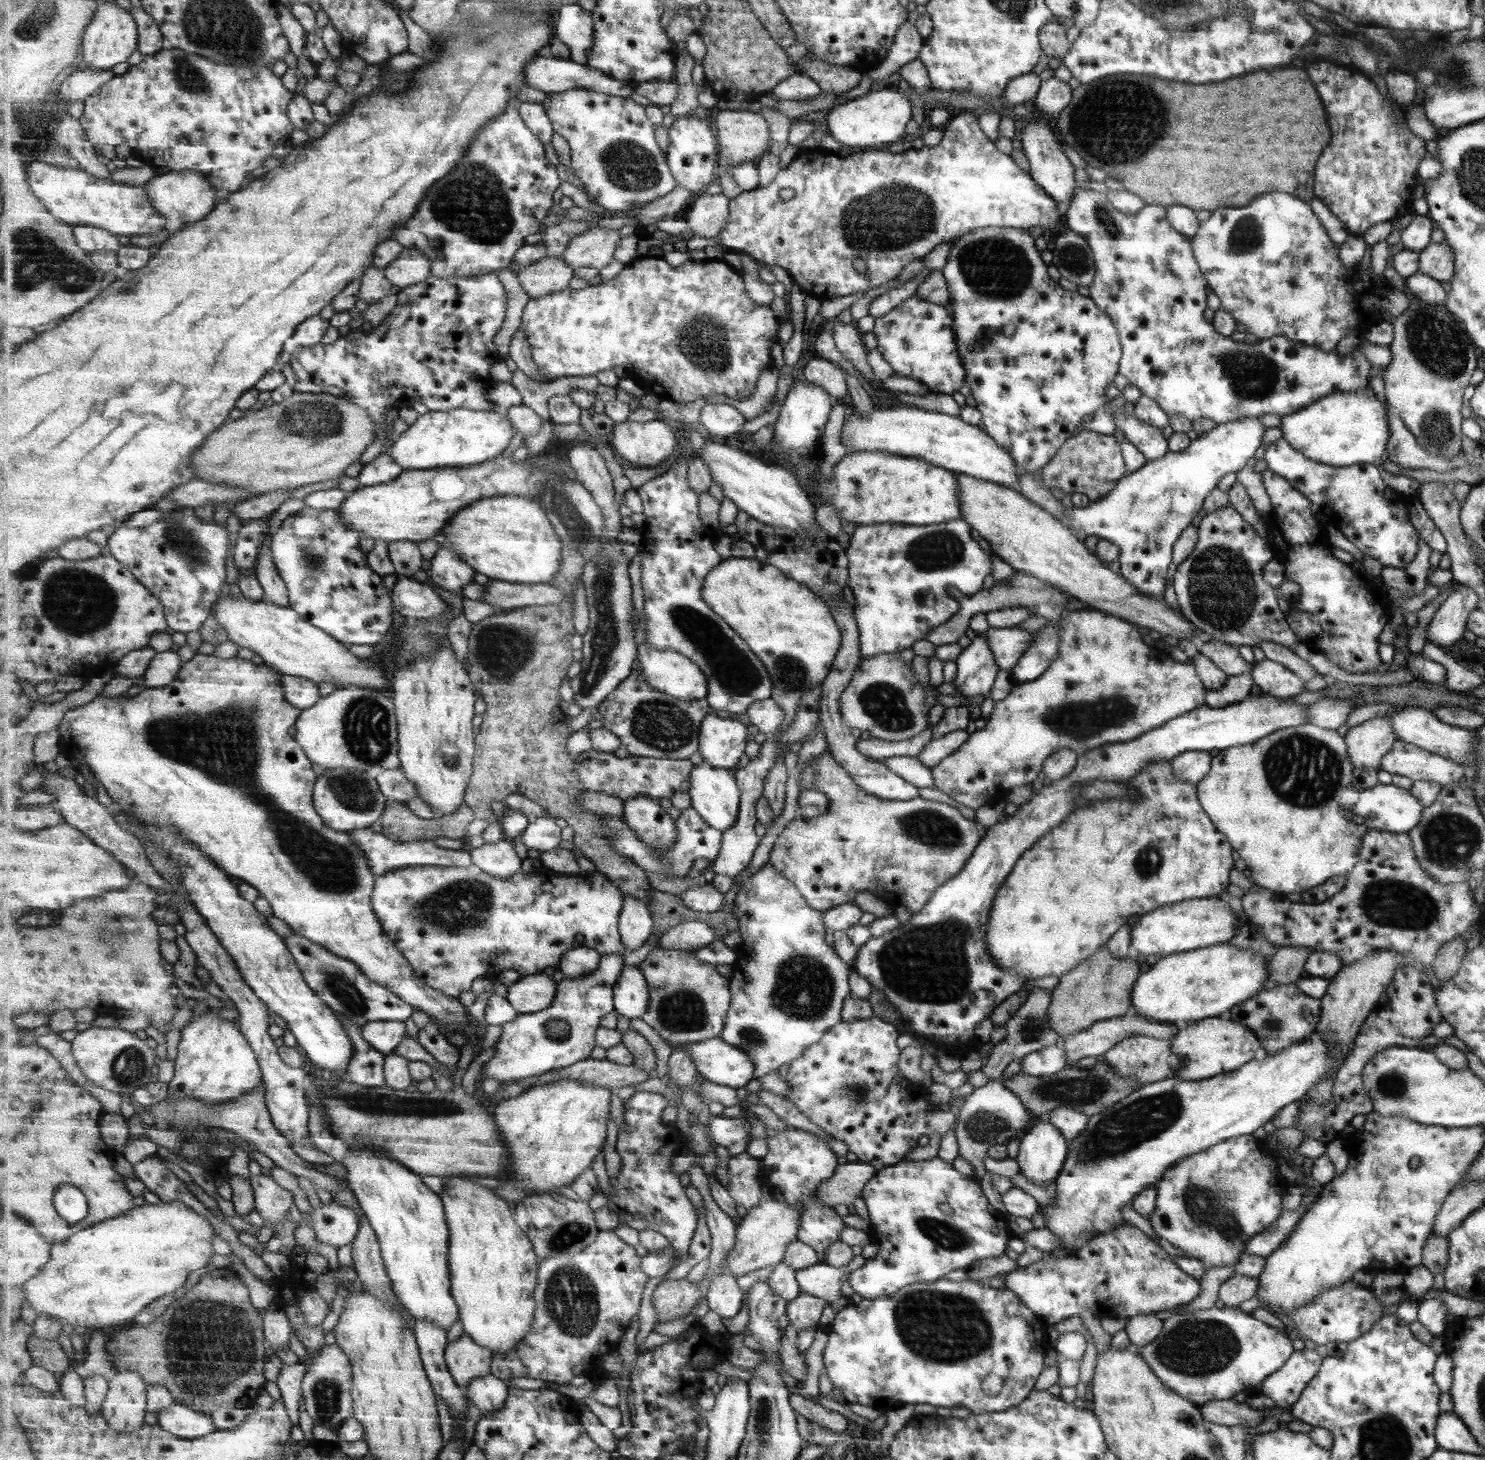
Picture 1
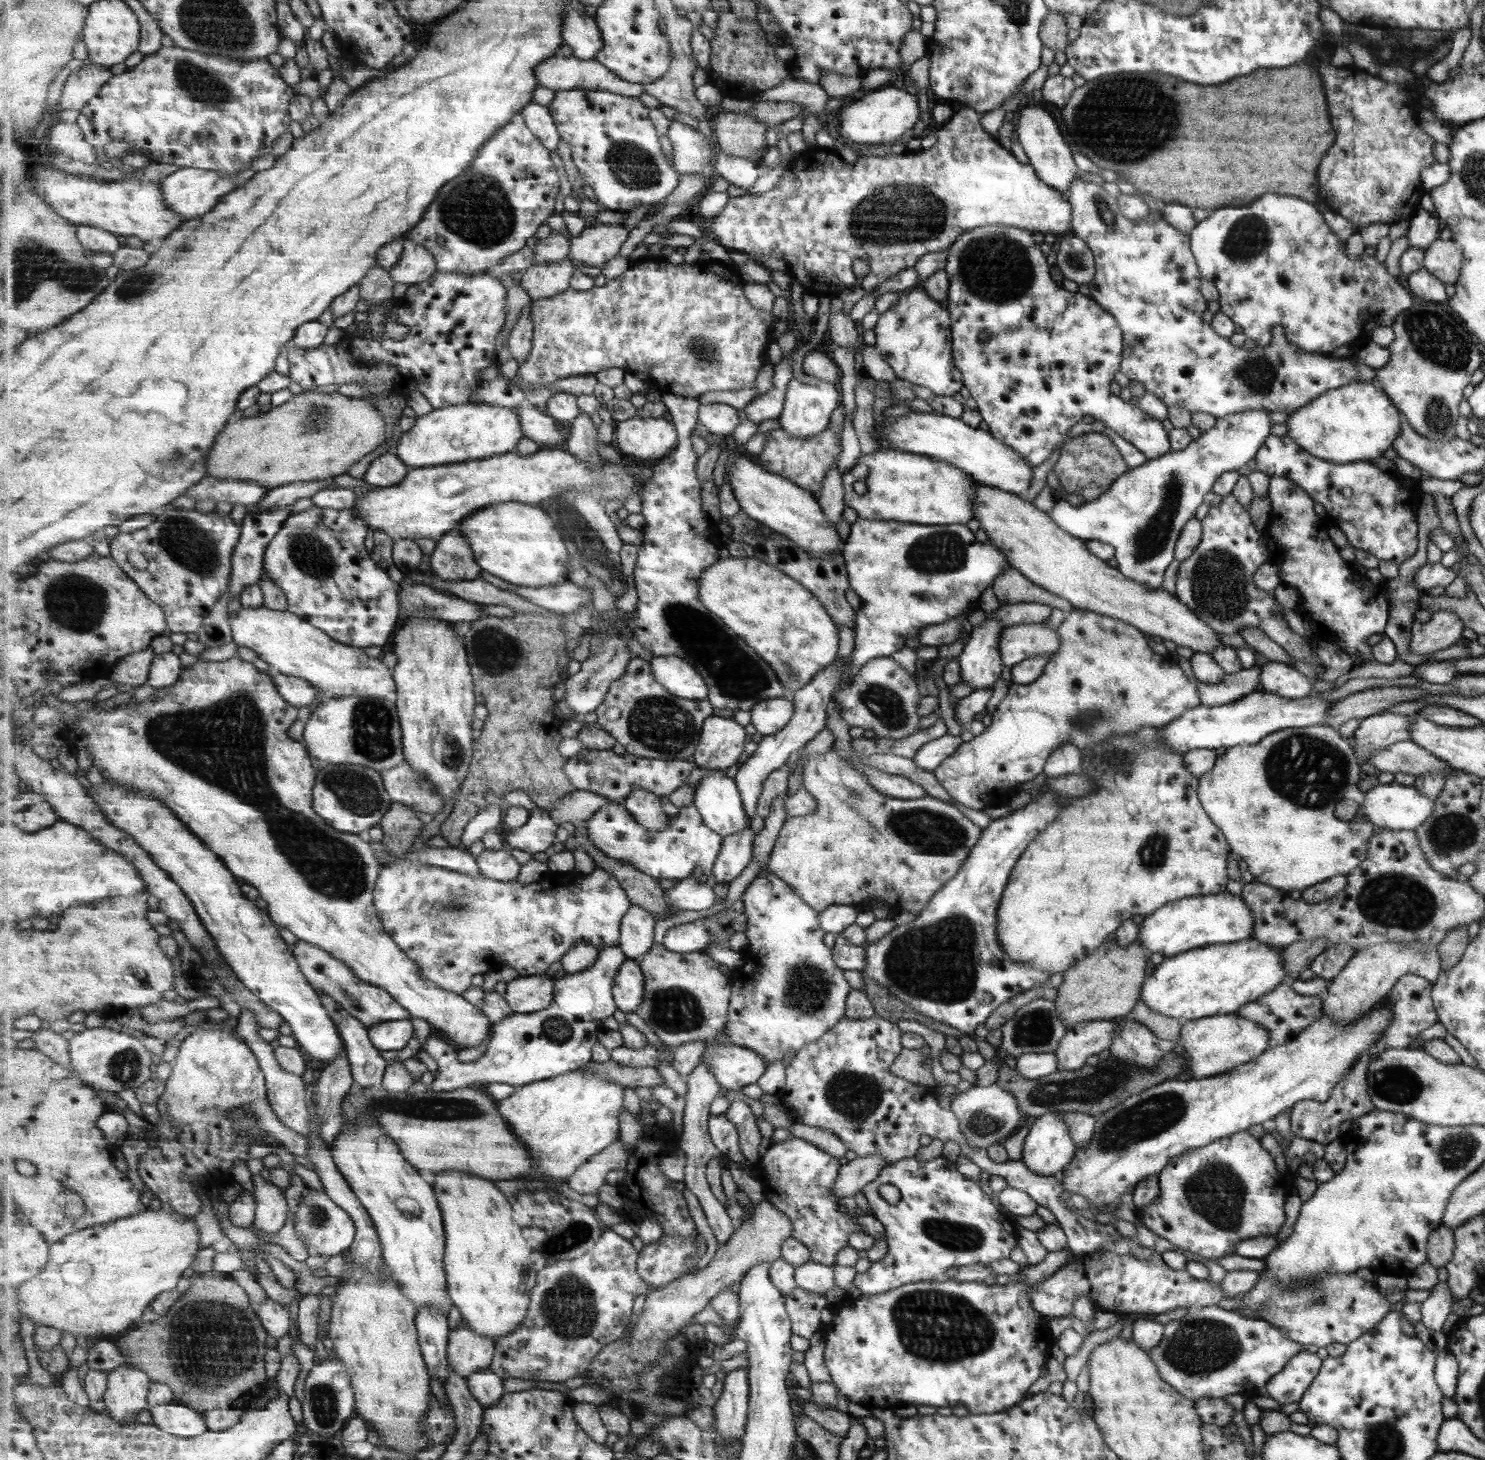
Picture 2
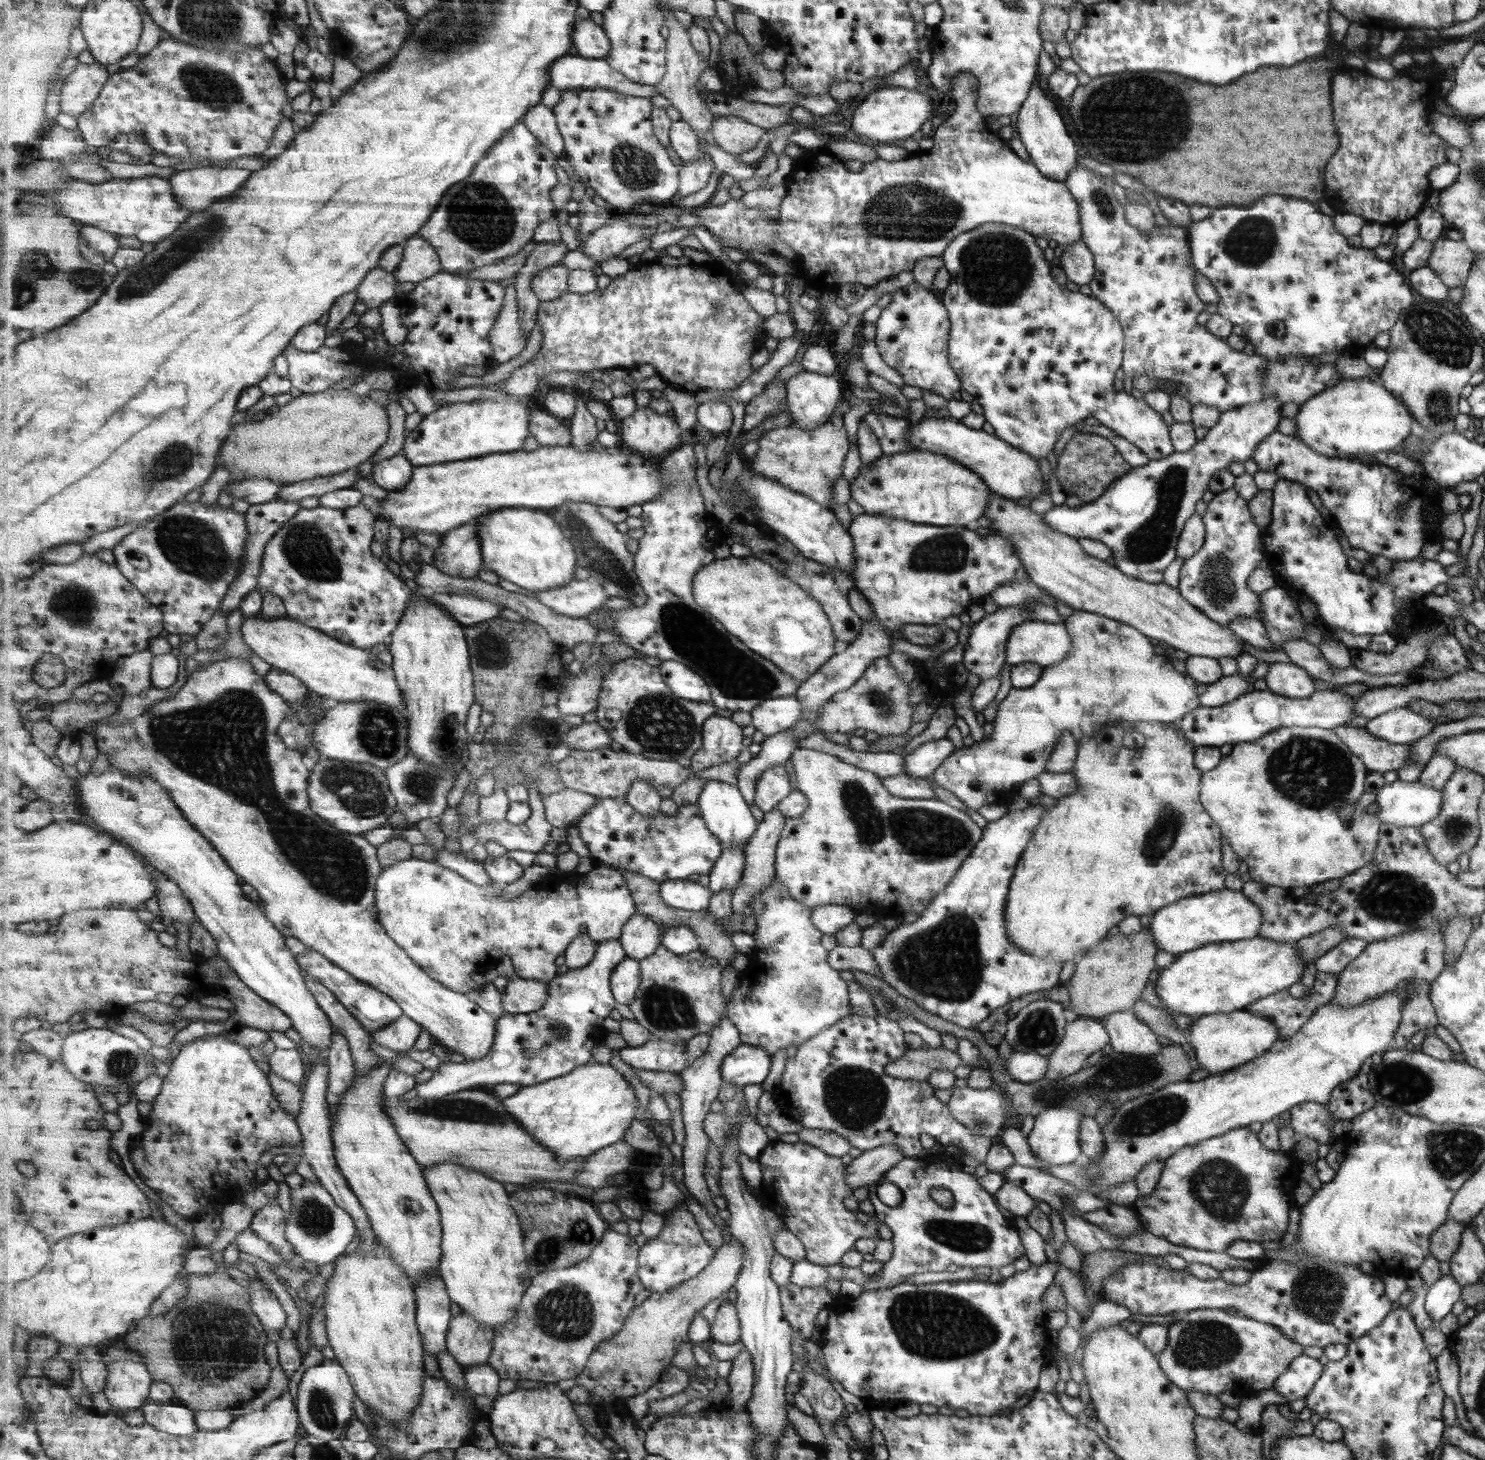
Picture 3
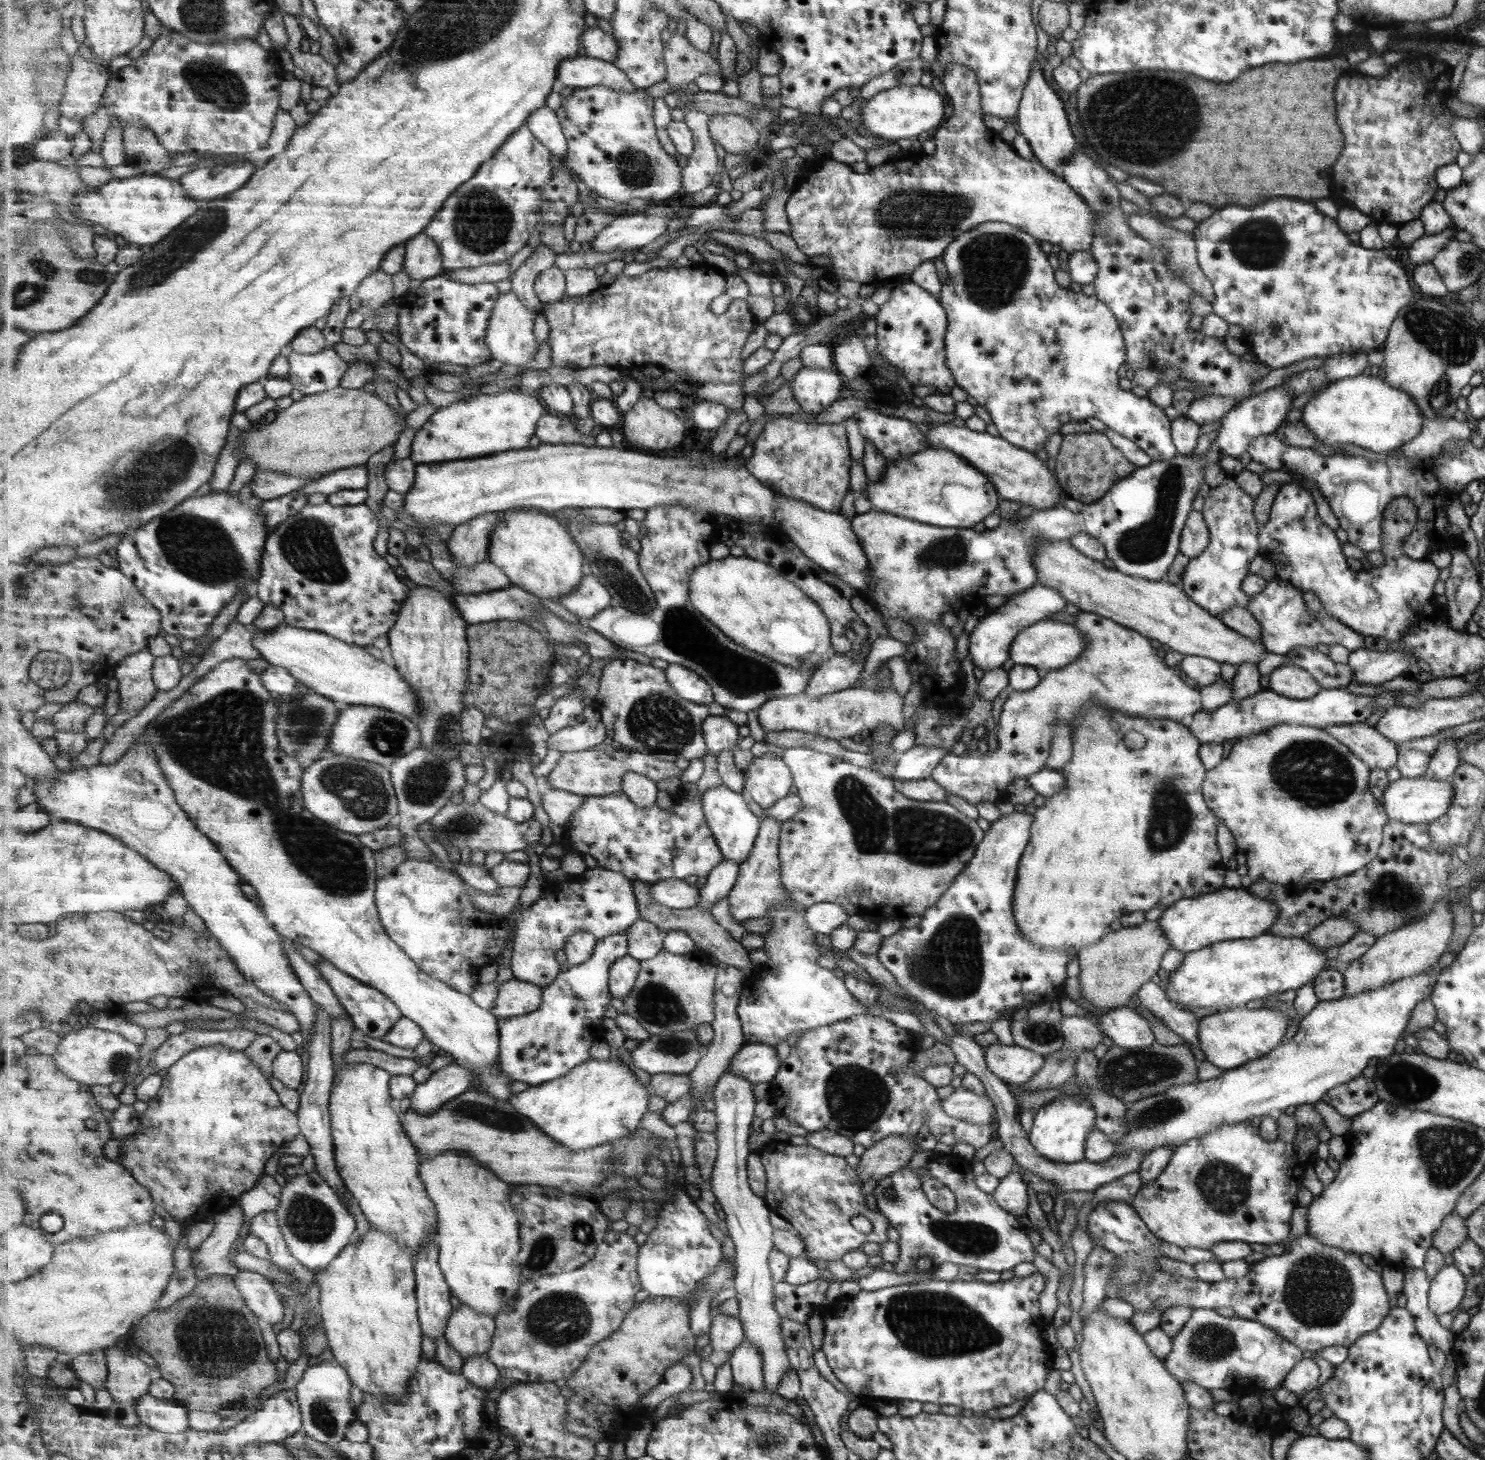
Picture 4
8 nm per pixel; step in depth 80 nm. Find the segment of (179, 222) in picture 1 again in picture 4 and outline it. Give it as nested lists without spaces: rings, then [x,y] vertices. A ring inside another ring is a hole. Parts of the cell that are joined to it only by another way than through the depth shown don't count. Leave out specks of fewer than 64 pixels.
[[[239,161],[227,167],[218,164],[214,167],[194,169],[179,179],[186,187],[186,193],[200,203],[233,194],[249,182],[256,170],[251,162]]]

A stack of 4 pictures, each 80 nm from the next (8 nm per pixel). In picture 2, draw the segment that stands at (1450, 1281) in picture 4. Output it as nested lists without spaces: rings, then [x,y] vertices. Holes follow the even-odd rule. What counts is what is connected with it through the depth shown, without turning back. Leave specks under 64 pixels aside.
[[[1437,1282],[1431,1290],[1429,1296],[1420,1303],[1421,1324],[1429,1330],[1439,1332],[1447,1315],[1451,1313],[1454,1299],[1447,1289],[1447,1282]]]

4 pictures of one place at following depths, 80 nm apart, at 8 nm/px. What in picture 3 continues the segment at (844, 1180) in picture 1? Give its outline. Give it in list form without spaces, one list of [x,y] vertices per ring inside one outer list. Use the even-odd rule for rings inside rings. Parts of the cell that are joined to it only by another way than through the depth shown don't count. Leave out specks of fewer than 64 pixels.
[[[884,1144],[873,1150],[865,1150],[861,1152],[861,1154],[847,1164],[845,1174],[846,1186],[848,1186],[850,1190],[855,1190],[855,1188],[861,1188],[861,1186],[867,1186],[872,1182],[879,1181],[882,1174],[886,1170],[889,1170],[900,1158],[902,1158],[902,1156],[900,1156],[900,1152],[894,1144]]]

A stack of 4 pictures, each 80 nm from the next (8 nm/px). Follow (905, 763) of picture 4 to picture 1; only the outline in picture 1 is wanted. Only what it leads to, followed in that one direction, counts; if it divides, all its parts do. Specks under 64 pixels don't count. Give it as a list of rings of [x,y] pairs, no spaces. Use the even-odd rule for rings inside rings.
[[[965,729],[954,730],[939,737],[931,737],[931,740],[917,755],[917,760],[921,762],[925,768],[933,768],[937,763],[941,762],[945,756],[949,756],[967,740],[968,734]]]

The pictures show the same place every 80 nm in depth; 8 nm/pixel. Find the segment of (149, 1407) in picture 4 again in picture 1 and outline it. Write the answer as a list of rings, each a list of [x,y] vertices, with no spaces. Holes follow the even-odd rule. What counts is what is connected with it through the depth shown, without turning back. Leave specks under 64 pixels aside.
[[[173,1403],[157,1412],[160,1426],[183,1439],[195,1439],[216,1431],[211,1415],[195,1411],[190,1406]]]

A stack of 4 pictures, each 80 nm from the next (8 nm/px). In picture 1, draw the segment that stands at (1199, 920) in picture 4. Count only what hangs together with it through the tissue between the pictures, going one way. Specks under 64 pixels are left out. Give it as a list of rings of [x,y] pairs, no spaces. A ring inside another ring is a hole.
[[[1218,897],[1182,901],[1142,914],[1130,926],[1130,946],[1139,959],[1153,954],[1166,957],[1175,953],[1226,943],[1234,933],[1235,912]]]

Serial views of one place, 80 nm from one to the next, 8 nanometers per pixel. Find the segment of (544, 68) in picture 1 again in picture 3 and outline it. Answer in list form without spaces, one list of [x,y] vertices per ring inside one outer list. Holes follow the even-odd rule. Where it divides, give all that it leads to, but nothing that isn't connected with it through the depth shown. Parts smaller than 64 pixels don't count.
[[[565,55],[551,63],[550,66],[551,85],[560,92],[571,90],[596,90],[606,89],[615,91],[627,96],[652,97],[659,92],[650,85],[641,85],[627,79],[624,74],[610,65],[605,59],[583,58],[579,55]]]

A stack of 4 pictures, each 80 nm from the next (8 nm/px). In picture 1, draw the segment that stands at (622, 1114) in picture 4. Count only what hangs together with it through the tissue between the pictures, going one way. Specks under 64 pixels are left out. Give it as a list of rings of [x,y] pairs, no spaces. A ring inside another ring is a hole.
[[[570,1078],[554,1080],[549,1084],[536,1084],[515,1098],[501,1101],[493,1108],[500,1136],[509,1148],[511,1166],[509,1178],[515,1186],[523,1188],[528,1196],[551,1194],[561,1186],[572,1186],[576,1180],[595,1162],[595,1156],[603,1150],[607,1138],[607,1120],[611,1093],[605,1086],[587,1084]]]

